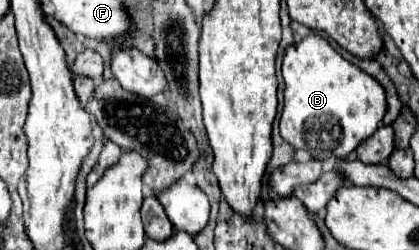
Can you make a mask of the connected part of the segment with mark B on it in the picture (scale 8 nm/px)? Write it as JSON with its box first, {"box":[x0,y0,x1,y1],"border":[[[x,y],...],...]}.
{"box":[279,34,387,158],"border":[[[311,34],[287,46],[281,68],[285,78],[285,106],[279,126],[283,140],[289,142],[293,148],[307,150],[313,158],[329,158],[333,154],[335,158],[345,158],[379,128],[379,122],[387,110],[385,90],[369,74],[341,58],[325,38]]]}

